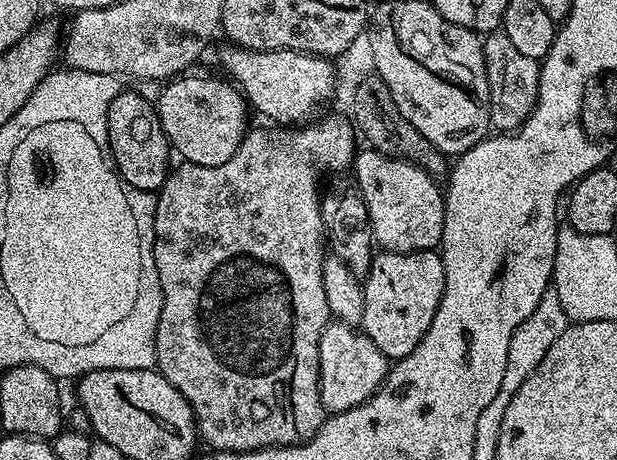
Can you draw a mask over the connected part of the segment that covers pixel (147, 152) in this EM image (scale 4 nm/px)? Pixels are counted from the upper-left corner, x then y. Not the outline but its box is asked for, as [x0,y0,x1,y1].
[107,88,173,192]

